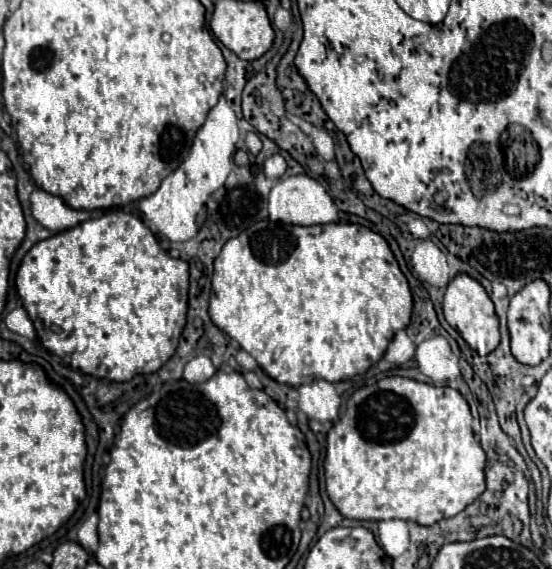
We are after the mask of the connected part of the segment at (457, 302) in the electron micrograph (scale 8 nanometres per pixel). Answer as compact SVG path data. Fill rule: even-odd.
M457 275L443 297L443 315L447 323L461 333L467 345L481 357L487 357L499 345L499 319L493 309L493 301L489 299L487 291L469 275Z

